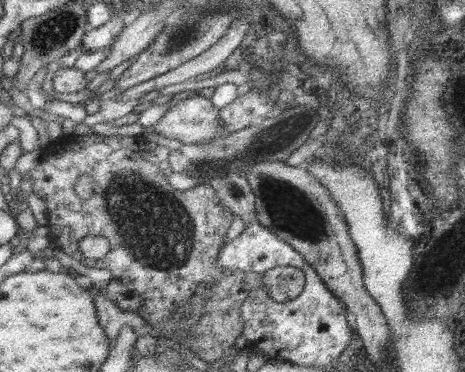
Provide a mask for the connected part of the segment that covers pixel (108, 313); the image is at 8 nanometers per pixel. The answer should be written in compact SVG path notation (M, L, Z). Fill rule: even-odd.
M101 290L99 292L102 293L104 296L98 296L93 299L98 317L97 322L105 329L106 335L110 339L110 346L112 346L112 343L117 340L121 329L126 325L128 327L133 327L133 330L135 331L135 333L137 333L138 336L146 335L147 333L149 333L150 335L159 335L159 333L153 328L153 326L151 326L144 318L139 317L136 313L133 313L132 311L123 312L117 307L117 305L106 298L106 291Z

